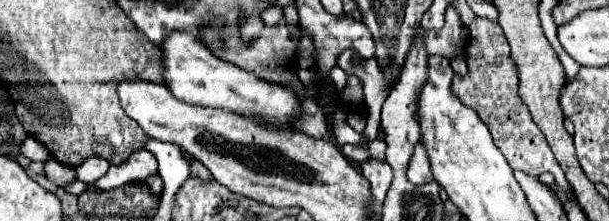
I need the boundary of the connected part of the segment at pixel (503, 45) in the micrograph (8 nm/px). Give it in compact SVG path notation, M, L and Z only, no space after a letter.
M474 18L474 22L468 28L470 28L470 38L466 44L468 76L454 74L452 94L458 96L462 104L472 108L482 118L482 122L490 128L494 144L504 154L512 170L522 170L532 176L540 176L542 172L552 172L556 176L556 186L562 192L566 192L570 200L576 202L576 194L568 184L558 160L554 158L546 138L542 136L542 130L534 124L526 104L518 94L518 72L516 72L516 64L510 60L510 48L502 34L502 28L482 18Z

